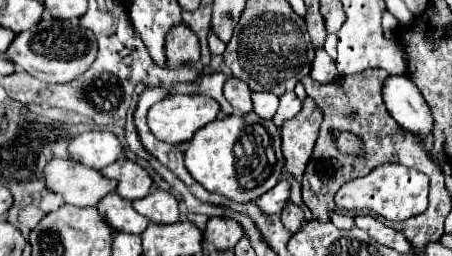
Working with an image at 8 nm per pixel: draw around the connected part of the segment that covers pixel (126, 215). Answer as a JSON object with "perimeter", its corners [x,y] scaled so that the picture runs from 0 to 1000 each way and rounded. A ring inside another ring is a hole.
{"perimeter":[[[243,754],[230,777],[221,777],[212,816],[252,902],[310,918],[327,879],[323,848],[301,832],[292,793],[261,770],[257,754]]]}

